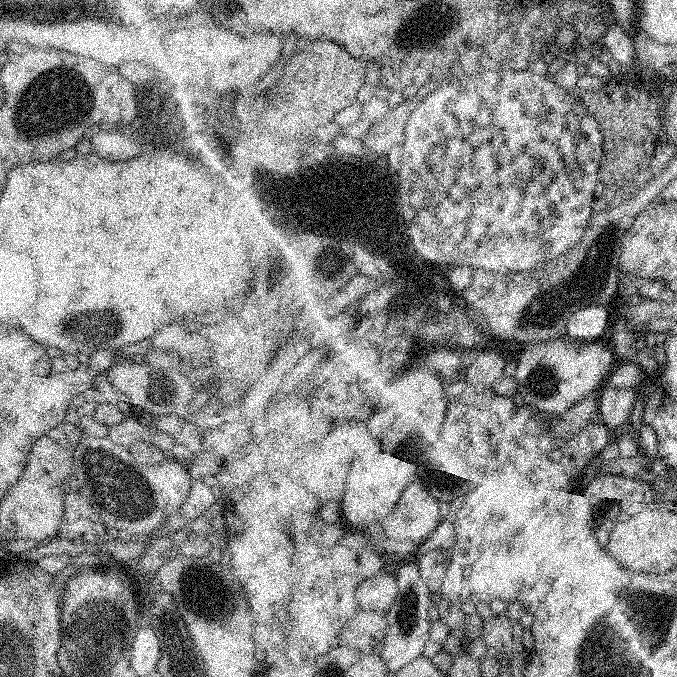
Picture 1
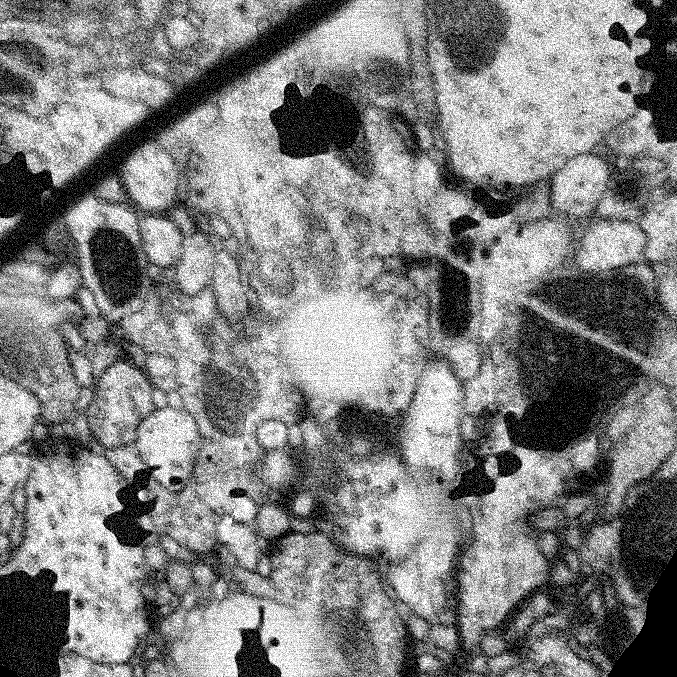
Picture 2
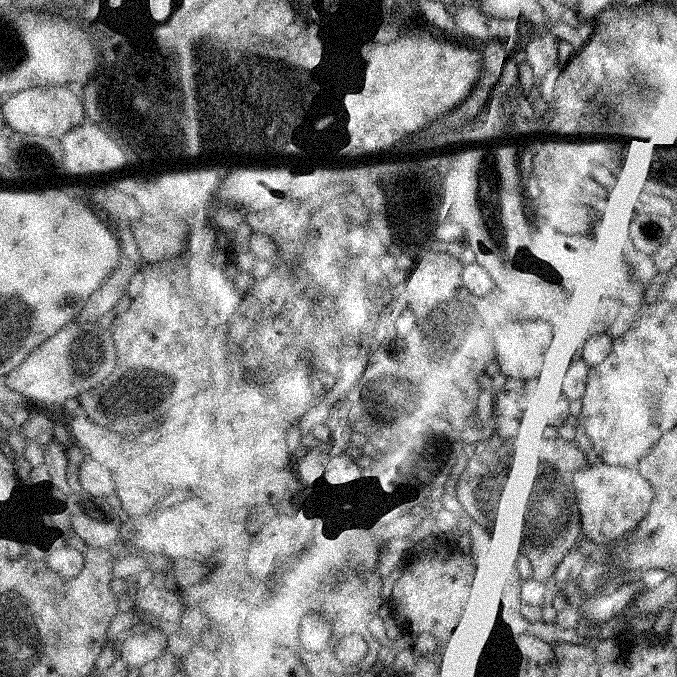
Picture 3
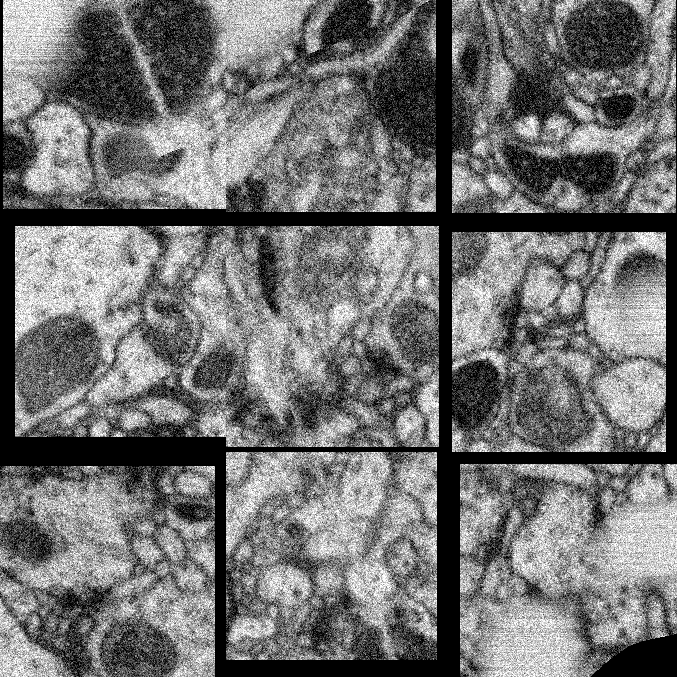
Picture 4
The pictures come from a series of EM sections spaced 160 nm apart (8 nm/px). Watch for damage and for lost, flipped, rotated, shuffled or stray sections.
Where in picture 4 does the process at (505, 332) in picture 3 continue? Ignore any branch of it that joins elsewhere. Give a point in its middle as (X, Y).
(545, 282)

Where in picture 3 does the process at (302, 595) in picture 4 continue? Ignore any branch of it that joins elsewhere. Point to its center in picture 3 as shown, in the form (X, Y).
(143, 646)

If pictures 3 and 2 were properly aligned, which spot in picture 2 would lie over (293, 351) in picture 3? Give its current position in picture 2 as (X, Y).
(306, 267)

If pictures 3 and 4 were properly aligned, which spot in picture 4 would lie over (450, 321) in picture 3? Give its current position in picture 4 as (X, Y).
(458, 247)

